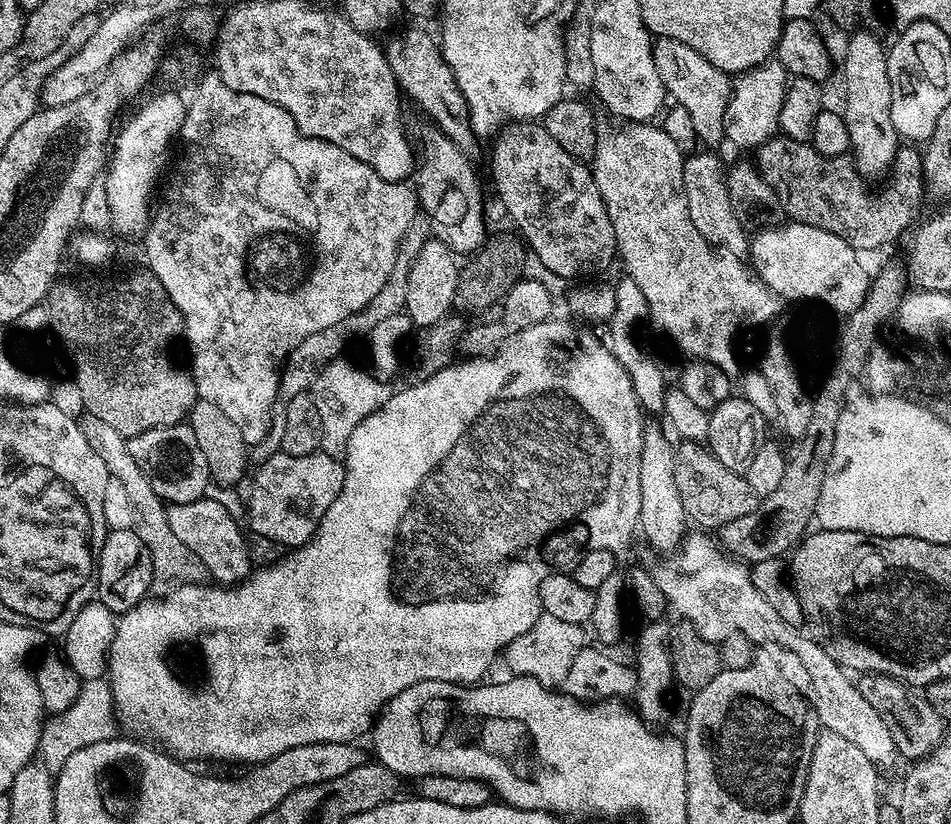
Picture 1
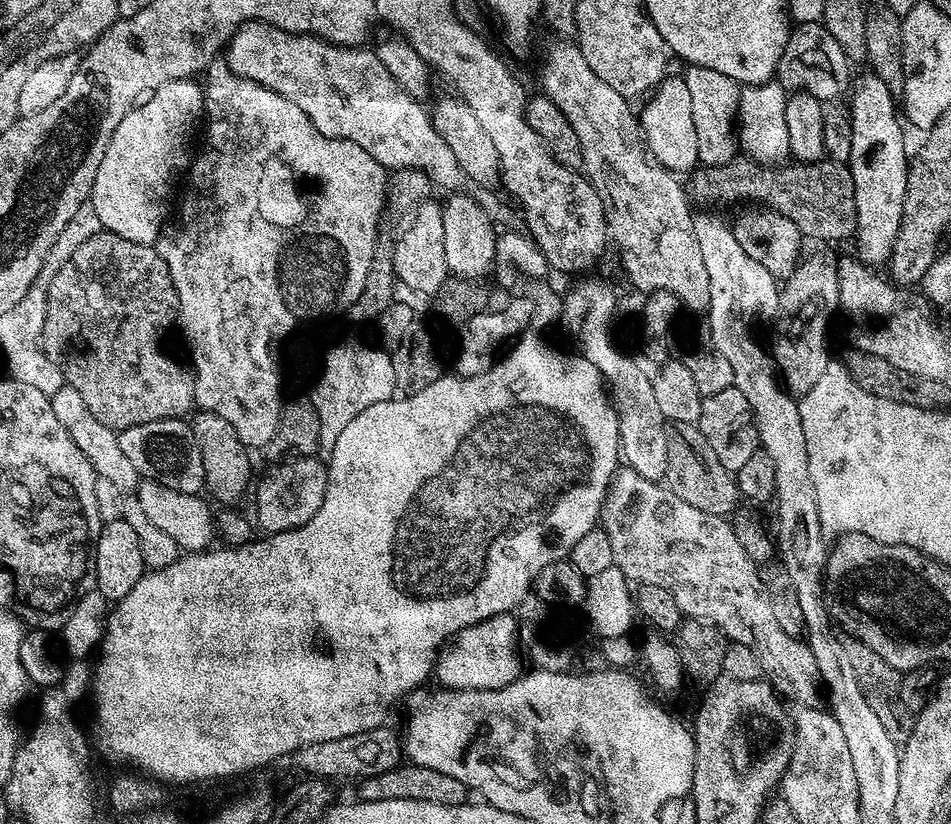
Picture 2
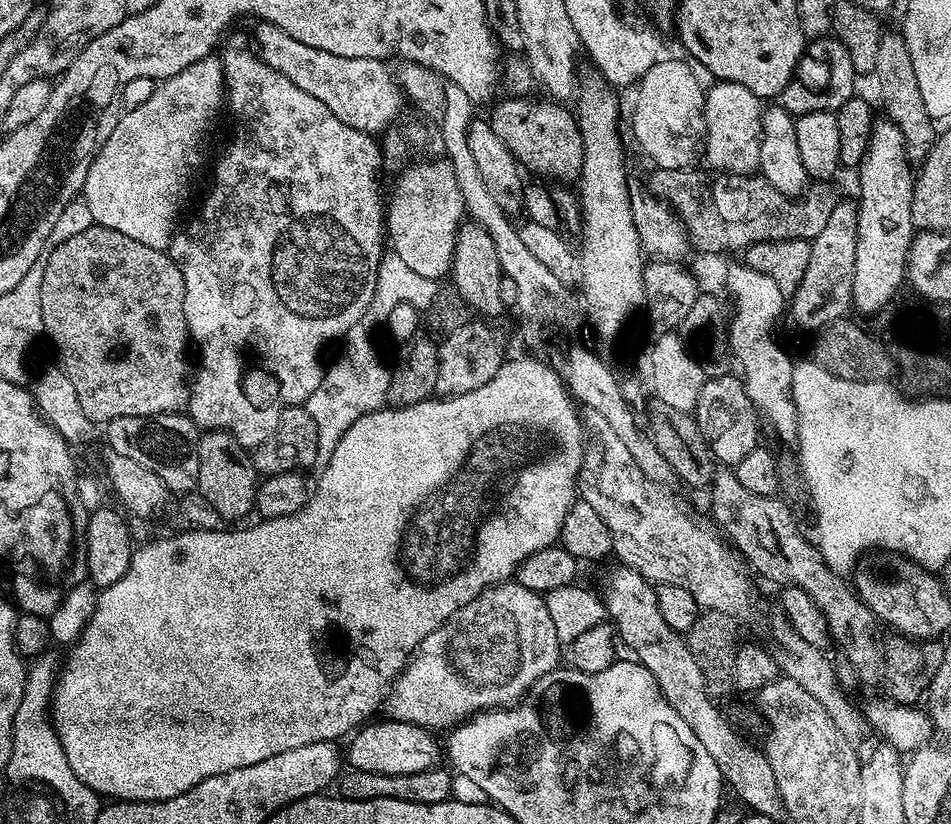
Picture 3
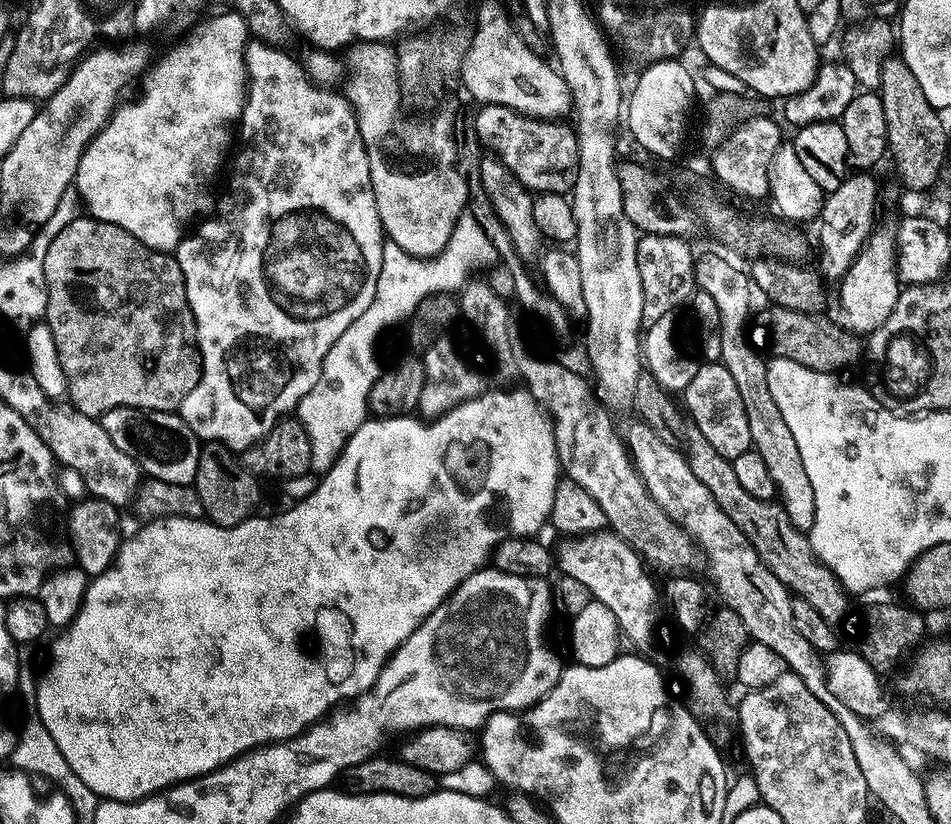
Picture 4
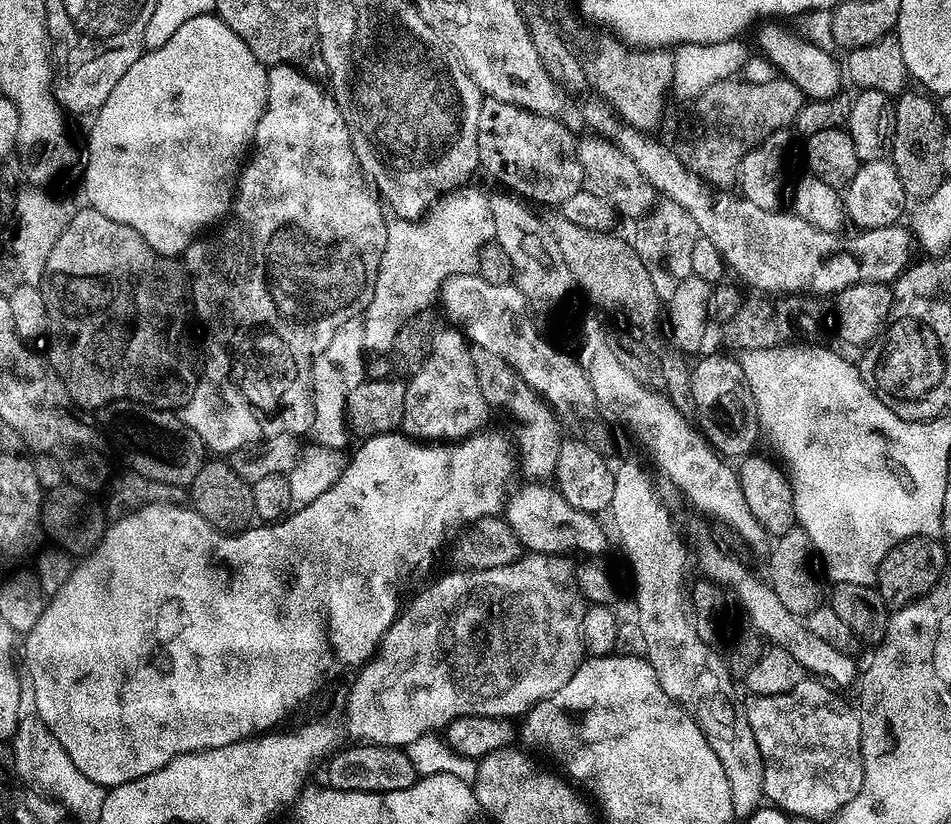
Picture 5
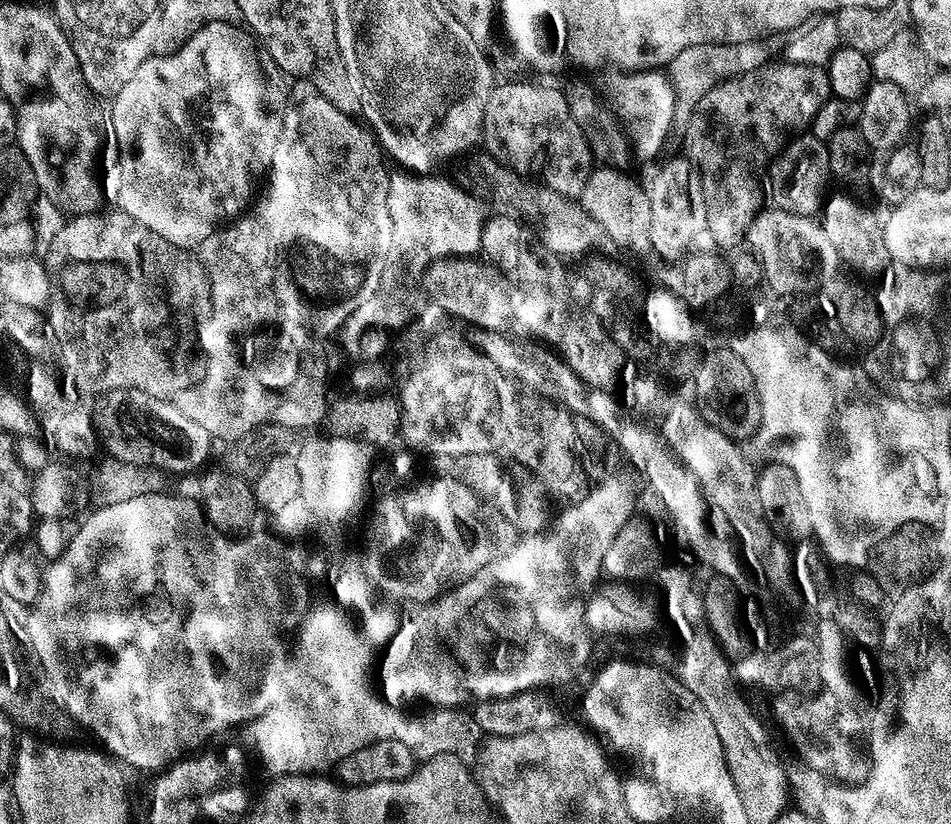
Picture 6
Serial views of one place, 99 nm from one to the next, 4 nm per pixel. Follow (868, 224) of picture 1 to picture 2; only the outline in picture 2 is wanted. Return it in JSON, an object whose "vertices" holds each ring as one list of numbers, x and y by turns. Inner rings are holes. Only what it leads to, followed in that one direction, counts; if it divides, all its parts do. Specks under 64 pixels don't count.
{"vertices":[[735,158,721,165,724,176,720,176,720,184,728,188,728,196,737,196,740,202,753,200,753,205,785,215,798,226,804,238,844,240,855,233,854,178,847,163,825,158,817,164,788,162,779,168,765,166,751,158,743,159]]}

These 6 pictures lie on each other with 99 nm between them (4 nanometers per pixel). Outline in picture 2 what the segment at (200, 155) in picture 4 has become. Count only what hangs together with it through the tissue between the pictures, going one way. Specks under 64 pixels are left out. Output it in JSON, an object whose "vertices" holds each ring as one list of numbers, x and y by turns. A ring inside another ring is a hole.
{"vertices":[[195,79,166,82,143,102,127,109,122,122,118,122,102,166,98,166,90,197,104,230,130,238,130,242,155,245,159,240,165,227,172,175,183,162,192,127,204,111,204,90,196,83]]}

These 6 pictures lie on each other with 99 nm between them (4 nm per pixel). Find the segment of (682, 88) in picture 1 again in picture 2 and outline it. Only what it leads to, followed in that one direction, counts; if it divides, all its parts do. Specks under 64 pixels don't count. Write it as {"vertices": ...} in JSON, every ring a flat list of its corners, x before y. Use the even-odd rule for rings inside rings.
{"vertices":[[688,66,683,69,682,77,693,98,692,108,694,128,698,143,698,161,704,166,728,164,738,154,738,132,735,126,740,108,741,85,718,74,718,70,706,70]]}

